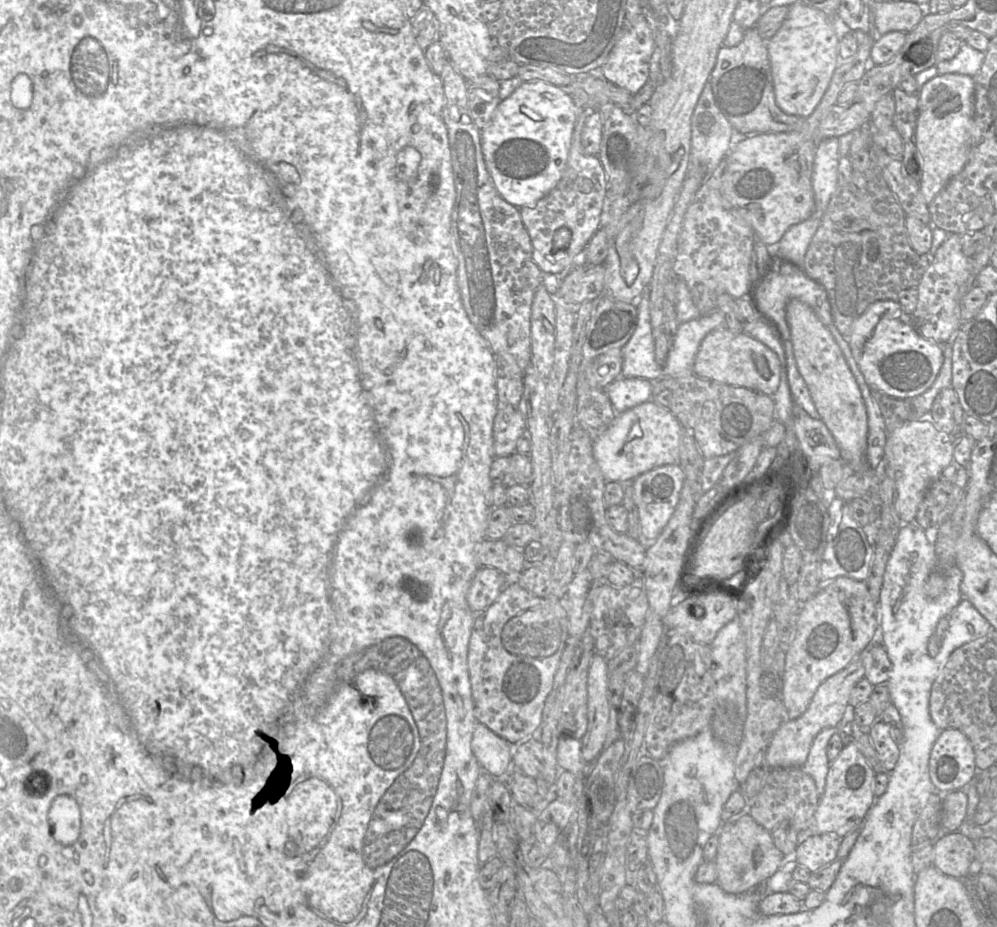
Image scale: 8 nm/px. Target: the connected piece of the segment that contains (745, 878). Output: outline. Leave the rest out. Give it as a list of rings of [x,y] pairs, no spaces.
[[[748,812],[742,813],[732,821],[722,824],[718,836],[717,855],[715,858],[716,884],[726,893],[736,895],[749,892],[756,887],[763,887],[761,885],[784,863],[784,855],[775,846],[771,832],[762,827]]]

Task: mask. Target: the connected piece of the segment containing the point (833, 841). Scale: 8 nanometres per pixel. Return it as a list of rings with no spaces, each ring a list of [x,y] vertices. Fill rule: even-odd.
[[[830,833],[815,834],[800,839],[794,859],[812,873],[837,859],[841,839],[838,835]]]

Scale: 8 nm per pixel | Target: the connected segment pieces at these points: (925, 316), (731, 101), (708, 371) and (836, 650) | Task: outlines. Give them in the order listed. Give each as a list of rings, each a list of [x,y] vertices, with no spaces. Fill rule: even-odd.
[[[949,234],[937,249],[917,286],[918,301],[911,315],[917,332],[942,346],[956,335],[962,324],[959,290],[971,273],[971,259],[962,252],[961,235]]]
[[[754,27],[753,29],[749,29],[746,31],[744,34],[744,37],[742,41],[734,46],[734,47],[726,47],[726,46],[721,46],[716,57],[716,62],[715,65],[711,71],[709,81],[712,86],[712,91],[714,95],[715,102],[721,112],[725,115],[725,117],[728,119],[728,121],[731,123],[734,132],[738,132],[741,134],[744,134],[746,136],[753,135],[753,134],[759,134],[759,133],[766,133],[766,132],[791,132],[796,130],[799,126],[802,125],[806,117],[801,117],[797,115],[790,115],[785,112],[783,112],[780,107],[776,103],[775,99],[775,92],[774,92],[774,86],[773,86],[773,81],[772,81],[772,74],[771,74],[771,67],[770,67],[770,61],[769,61],[769,55],[768,55],[768,49],[767,49],[767,41],[763,39],[757,29]],[[726,61],[728,63],[727,67],[722,67],[723,62]]]
[[[725,327],[711,331],[702,340],[695,357],[694,374],[699,378],[748,388],[772,396],[780,383],[780,363],[766,345],[746,333],[733,333]]]
[[[840,576],[819,583],[819,591],[805,602],[800,610],[795,635],[789,645],[784,645],[786,664],[781,698],[788,719],[796,719],[807,709],[818,687],[830,676],[844,669],[872,640],[877,628],[877,604],[873,601],[866,581]]]

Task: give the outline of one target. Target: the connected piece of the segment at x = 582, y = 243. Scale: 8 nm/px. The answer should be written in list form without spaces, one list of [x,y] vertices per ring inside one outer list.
[[[583,108],[579,114],[570,145],[565,170],[557,185],[533,204],[520,208],[524,226],[531,238],[533,260],[542,273],[559,274],[576,265],[576,257],[584,252],[589,241],[600,228],[600,218],[607,192],[607,175],[598,155],[586,155],[581,134],[586,119],[596,108]]]

